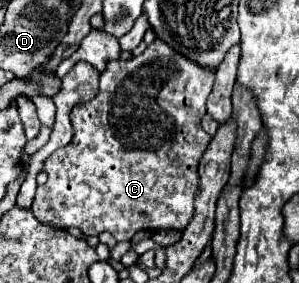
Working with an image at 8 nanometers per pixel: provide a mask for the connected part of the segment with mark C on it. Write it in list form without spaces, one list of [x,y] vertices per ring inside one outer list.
[[[155,39],[151,45],[147,45],[147,49],[131,59],[115,59],[107,65],[107,69],[101,73],[99,79],[99,93],[97,97],[93,97],[87,103],[77,103],[71,109],[71,125],[73,125],[73,139],[71,143],[67,143],[65,147],[59,147],[55,153],[51,153],[45,161],[45,171],[49,173],[49,181],[45,185],[37,187],[37,195],[33,199],[31,211],[33,215],[41,221],[47,223],[51,227],[77,227],[81,229],[85,235],[99,235],[103,231],[109,231],[117,241],[131,241],[131,237],[145,229],[145,231],[159,231],[159,229],[185,229],[193,217],[193,197],[197,191],[197,163],[201,159],[201,155],[205,153],[211,137],[203,131],[201,127],[201,119],[207,113],[205,109],[205,101],[211,93],[213,87],[213,75],[215,69],[207,69],[201,67],[199,63],[191,63],[191,59],[185,59],[185,55],[173,51],[163,39]]]

